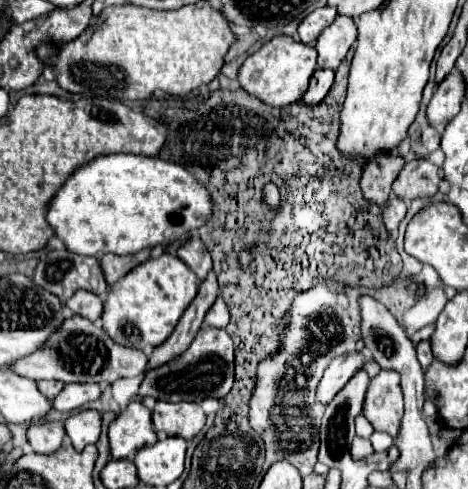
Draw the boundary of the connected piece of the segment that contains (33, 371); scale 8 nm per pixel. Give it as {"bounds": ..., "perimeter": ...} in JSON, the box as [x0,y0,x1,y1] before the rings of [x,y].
{"bounds":[10,314,148,384],"perimeter":[[[76,314],[72,318],[66,318],[58,326],[58,332],[54,332],[54,336],[50,336],[50,340],[46,340],[46,344],[42,344],[42,350],[32,352],[30,356],[18,360],[18,364],[12,364],[10,370],[14,370],[16,374],[20,374],[24,378],[32,378],[32,380],[52,380],[54,378],[64,384],[70,384],[70,382],[112,384],[118,378],[140,376],[146,368],[146,362],[148,362],[148,356],[142,350],[124,348],[124,346],[116,344],[100,324],[94,324],[94,322],[86,320],[84,316]]]}

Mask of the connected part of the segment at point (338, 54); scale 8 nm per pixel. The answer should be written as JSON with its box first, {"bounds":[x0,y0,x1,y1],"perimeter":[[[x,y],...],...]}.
{"bounds":[318,16,358,70],"perimeter":[[[336,16],[334,24],[330,24],[318,38],[318,66],[336,70],[344,56],[348,54],[350,46],[356,42],[358,30],[356,22],[350,16]]]}

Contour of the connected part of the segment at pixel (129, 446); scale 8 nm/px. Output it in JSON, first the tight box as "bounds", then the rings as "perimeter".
{"bounds":[108,400,156,458],"perimeter":[[[132,400],[108,430],[110,436],[110,448],[112,458],[132,458],[140,448],[156,444],[156,432],[152,426],[150,410],[138,402]]]}

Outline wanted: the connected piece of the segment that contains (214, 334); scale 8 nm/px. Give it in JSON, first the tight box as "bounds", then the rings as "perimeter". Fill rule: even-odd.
{"bounds":[140,326,234,402],"perimeter":[[[204,326],[184,354],[144,374],[144,380],[140,384],[140,396],[154,396],[156,400],[166,400],[166,402],[180,402],[180,400],[202,402],[208,396],[212,398],[226,396],[232,390],[232,382],[234,382],[232,338],[224,330]]]}

